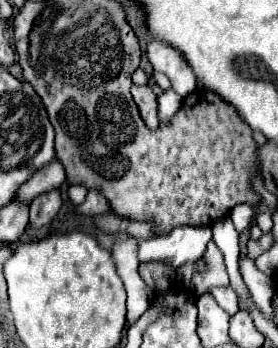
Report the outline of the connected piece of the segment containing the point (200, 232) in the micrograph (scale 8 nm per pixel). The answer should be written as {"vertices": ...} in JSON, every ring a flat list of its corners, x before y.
{"vertices":[[181,226,165,236,141,240,139,262,163,260,175,268,203,256,211,240,209,226]]}

